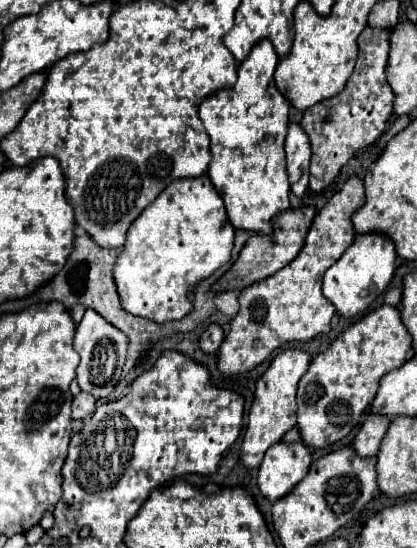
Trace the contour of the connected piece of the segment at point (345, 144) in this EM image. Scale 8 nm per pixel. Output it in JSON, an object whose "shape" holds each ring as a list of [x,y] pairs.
{"shape":[[[367,26],[359,36],[359,58],[355,70],[343,90],[335,98],[323,100],[303,112],[301,128],[309,136],[313,158],[311,158],[311,184],[313,192],[325,190],[347,160],[365,146],[371,146],[385,130],[393,110],[393,90],[387,82],[387,56],[389,56],[389,34],[391,30],[375,30]]]}

